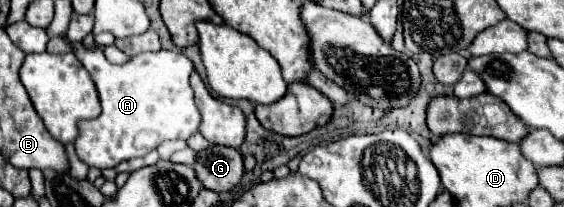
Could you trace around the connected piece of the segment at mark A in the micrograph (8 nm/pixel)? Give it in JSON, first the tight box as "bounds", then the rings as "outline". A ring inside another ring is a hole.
{"bounds":[74,44,200,168],"outline":[[[74,44],[74,52],[78,60],[84,64],[84,68],[90,72],[100,104],[102,114],[94,120],[82,120],[80,122],[80,136],[76,138],[76,154],[78,158],[94,168],[116,168],[122,160],[130,160],[136,156],[144,156],[152,150],[156,150],[166,140],[188,140],[192,134],[200,128],[200,112],[194,104],[194,92],[190,86],[190,74],[194,70],[192,60],[184,56],[182,52],[174,50],[158,50],[158,52],[142,52],[140,56],[132,56],[126,64],[116,66],[110,64],[102,50],[86,50],[82,44]]]}

